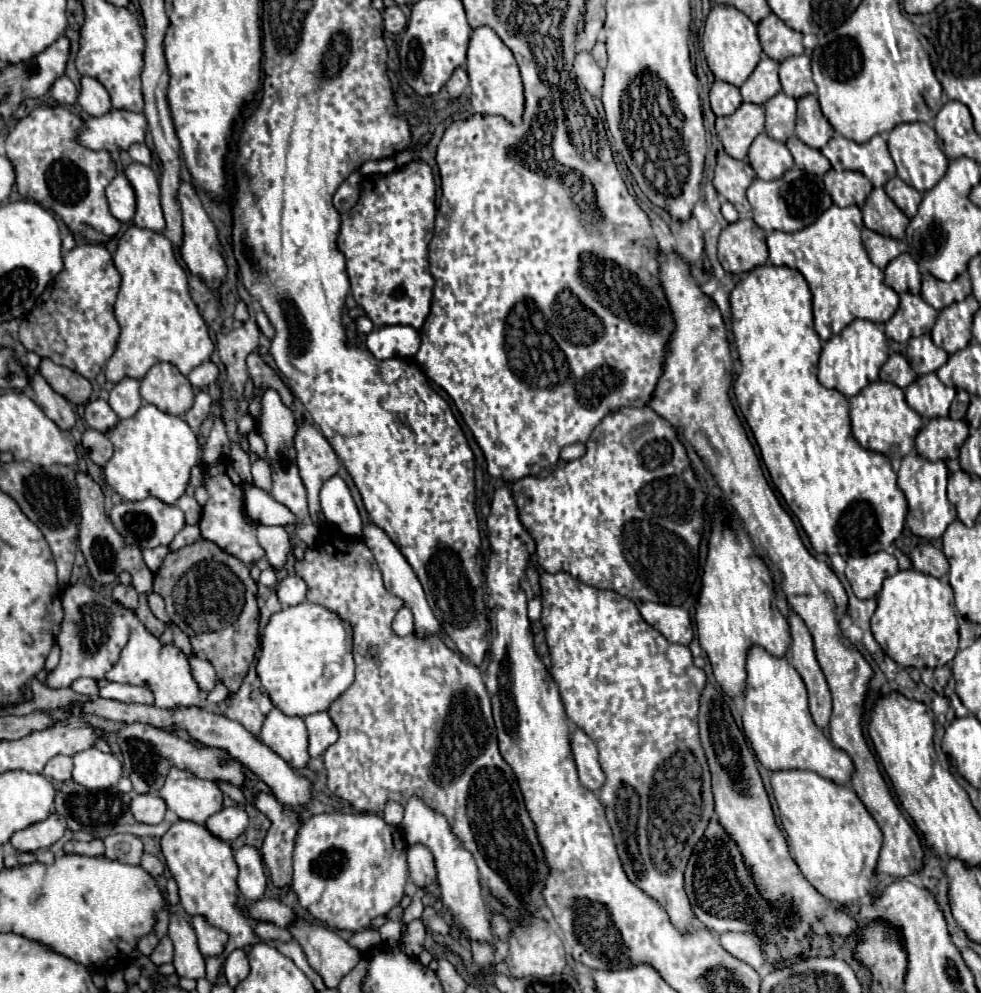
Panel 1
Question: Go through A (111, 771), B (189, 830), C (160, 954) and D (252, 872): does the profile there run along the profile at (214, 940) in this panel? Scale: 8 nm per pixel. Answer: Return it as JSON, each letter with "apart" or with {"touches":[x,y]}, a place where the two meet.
{"A":"apart","B":{"touches":[215,927]},"C":"apart","D":"apart"}

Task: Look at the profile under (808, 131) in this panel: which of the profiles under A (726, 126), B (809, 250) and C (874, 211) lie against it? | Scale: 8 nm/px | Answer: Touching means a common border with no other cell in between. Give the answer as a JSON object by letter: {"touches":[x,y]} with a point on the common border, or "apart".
{"A":"apart","B":"apart","C":"apart"}

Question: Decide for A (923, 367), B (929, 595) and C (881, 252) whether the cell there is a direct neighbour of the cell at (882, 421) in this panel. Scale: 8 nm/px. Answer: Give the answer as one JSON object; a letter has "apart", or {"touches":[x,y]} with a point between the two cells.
{"A":"apart","B":"apart","C":"apart"}

